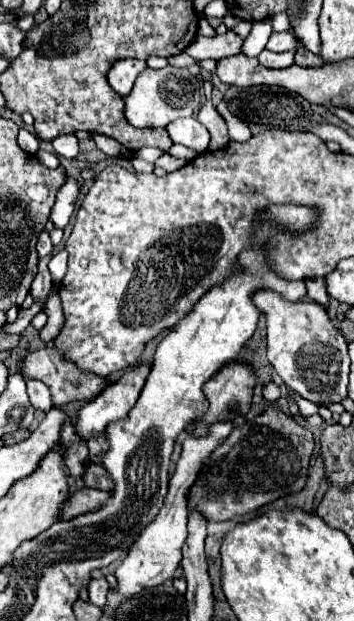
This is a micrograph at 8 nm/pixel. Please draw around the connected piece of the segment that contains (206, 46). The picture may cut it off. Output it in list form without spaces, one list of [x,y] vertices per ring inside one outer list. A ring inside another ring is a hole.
[[[228,30],[225,35],[217,35],[217,37],[197,37],[189,47],[185,47],[185,53],[197,61],[203,61],[203,59],[217,61],[221,57],[241,53],[241,43],[243,39]]]

